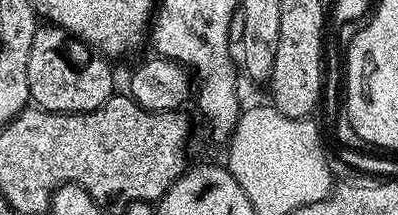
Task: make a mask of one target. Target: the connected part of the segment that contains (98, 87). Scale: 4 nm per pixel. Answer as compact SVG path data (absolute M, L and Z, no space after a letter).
M39 27L35 30L35 38L29 47L27 60L27 82L31 92L30 100L38 108L50 113L88 113L101 107L116 92L115 77L100 54L94 52L90 45L84 45L77 37L58 27Z

